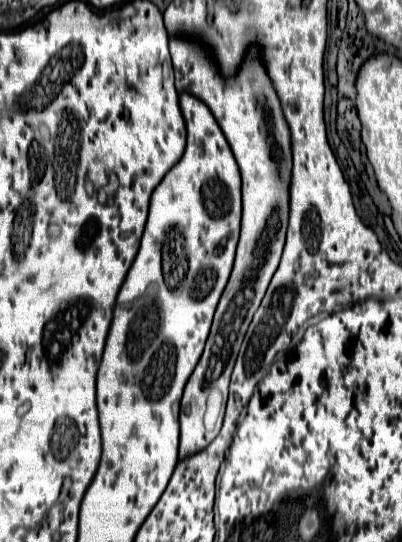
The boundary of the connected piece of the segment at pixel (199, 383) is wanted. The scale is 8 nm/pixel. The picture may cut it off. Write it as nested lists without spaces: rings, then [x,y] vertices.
[[[171,38],[169,42],[173,68],[175,68],[175,88],[179,92],[191,92],[203,100],[213,112],[217,124],[221,126],[235,160],[239,164],[243,180],[243,220],[241,220],[241,238],[237,244],[235,266],[231,278],[225,286],[225,292],[219,300],[211,334],[207,338],[205,350],[199,364],[195,366],[181,400],[181,444],[179,458],[199,452],[209,444],[217,430],[207,430],[205,412],[207,398],[211,390],[227,394],[229,376],[239,352],[239,346],[245,338],[245,332],[251,324],[255,310],[259,308],[271,276],[277,270],[281,260],[285,232],[289,222],[289,170],[291,170],[291,144],[285,118],[281,116],[277,94],[273,92],[271,80],[259,60],[259,48],[249,48],[247,58],[233,78],[223,78],[203,44],[185,38]]]

